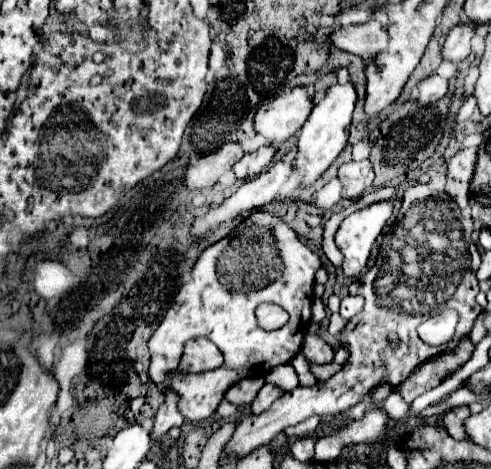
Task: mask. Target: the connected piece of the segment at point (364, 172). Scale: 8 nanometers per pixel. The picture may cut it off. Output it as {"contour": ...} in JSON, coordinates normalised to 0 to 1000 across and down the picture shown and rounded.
{"contour":[[[749,339],[729,343],[729,348],[721,348],[721,343],[701,348],[692,356],[688,373],[701,394],[701,407],[697,407],[701,424],[733,420],[737,412],[745,412],[758,399],[758,386],[762,386],[762,360]]]}

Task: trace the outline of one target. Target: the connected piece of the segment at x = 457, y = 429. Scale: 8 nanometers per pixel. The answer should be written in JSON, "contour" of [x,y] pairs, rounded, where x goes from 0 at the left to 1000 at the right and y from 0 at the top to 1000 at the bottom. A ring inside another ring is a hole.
{"contour":[[[929,868],[929,872],[916,872],[912,881],[904,881],[900,889],[900,902],[908,910],[908,919],[925,932],[925,936],[949,936],[949,923],[945,923],[945,893],[957,885],[953,868]]]}

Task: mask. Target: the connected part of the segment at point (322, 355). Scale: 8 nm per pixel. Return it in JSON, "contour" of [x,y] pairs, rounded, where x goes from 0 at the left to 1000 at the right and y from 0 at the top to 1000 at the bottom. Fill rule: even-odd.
{"contour":[[[623,714],[619,736],[615,736],[615,753],[627,761],[627,770],[648,774],[648,778],[664,778],[680,765],[680,748],[652,714]]]}

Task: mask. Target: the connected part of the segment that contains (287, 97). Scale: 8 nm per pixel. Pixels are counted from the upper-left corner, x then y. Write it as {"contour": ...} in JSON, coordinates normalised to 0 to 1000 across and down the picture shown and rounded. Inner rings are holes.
{"contour":[[[599,186],[542,220],[534,220],[517,245],[517,279],[542,305],[578,305],[599,292],[635,237],[623,186]]]}

